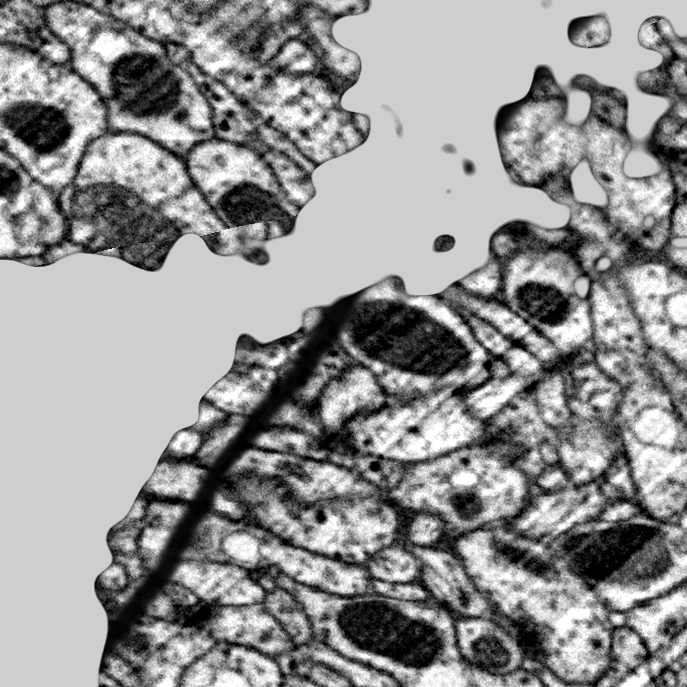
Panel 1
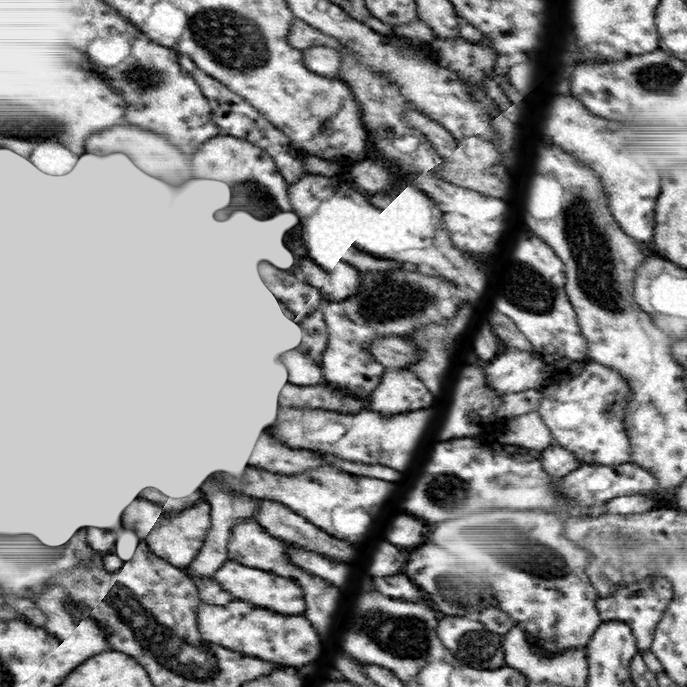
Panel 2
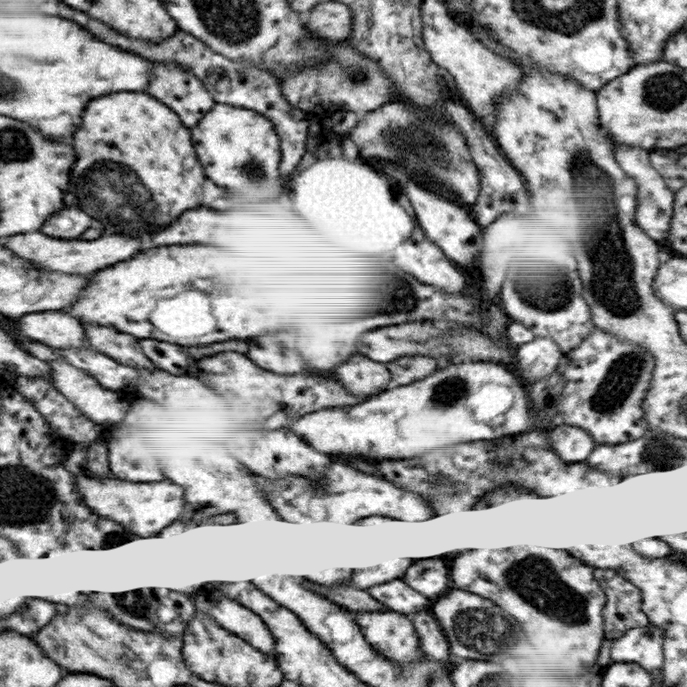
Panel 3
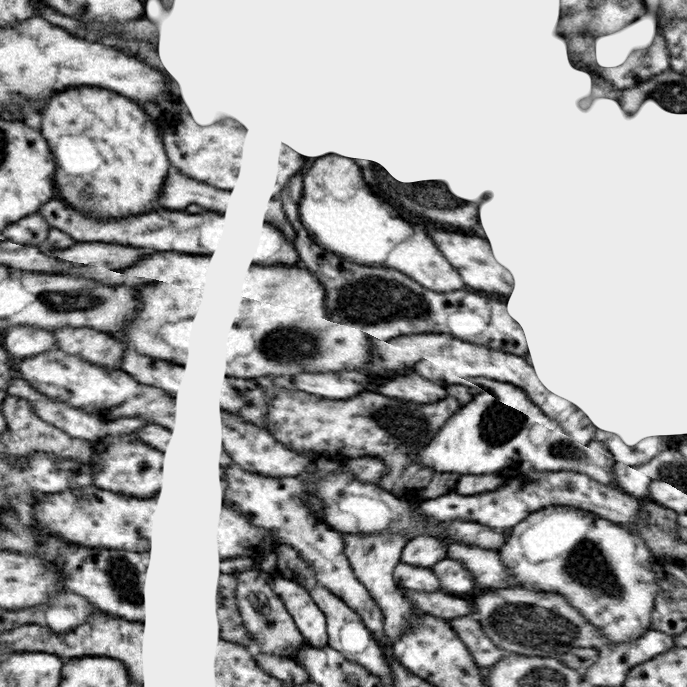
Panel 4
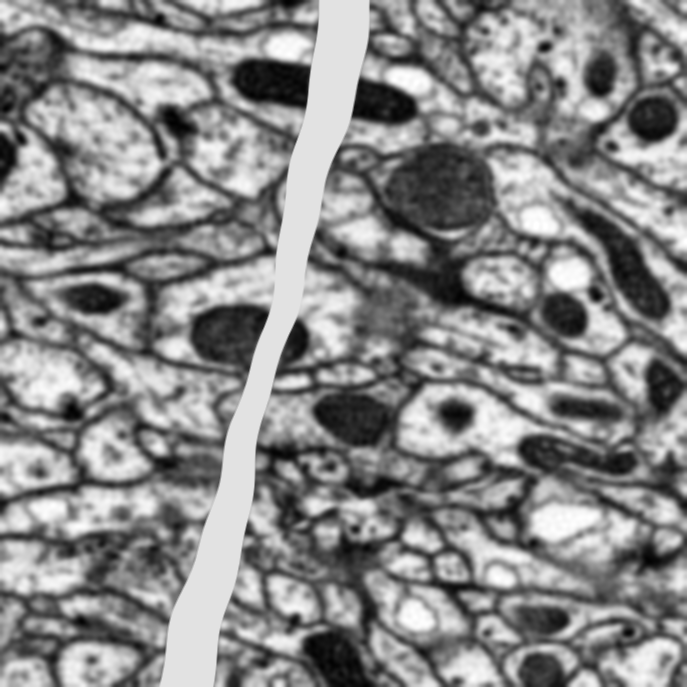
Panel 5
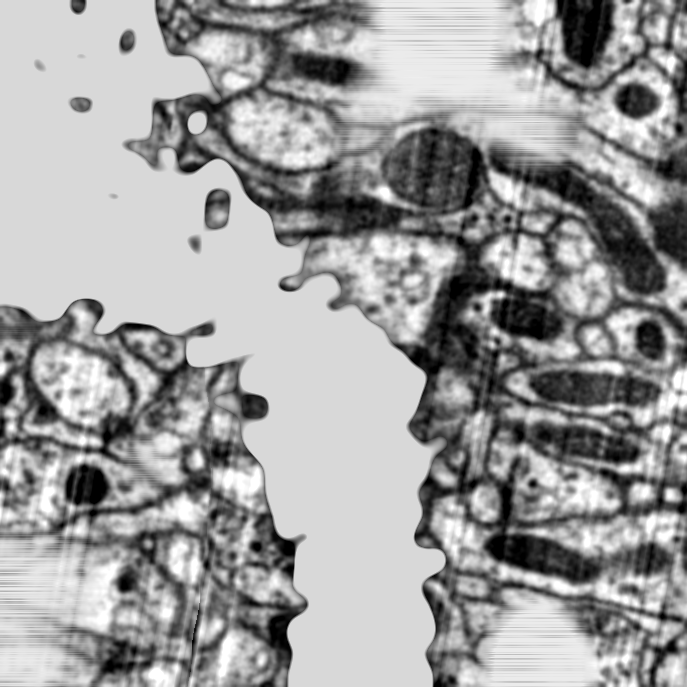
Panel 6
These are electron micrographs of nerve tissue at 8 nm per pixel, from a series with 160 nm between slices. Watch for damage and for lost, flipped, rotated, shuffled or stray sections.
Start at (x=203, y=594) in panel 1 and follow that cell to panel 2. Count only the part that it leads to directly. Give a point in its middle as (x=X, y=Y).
(x=267, y=591)

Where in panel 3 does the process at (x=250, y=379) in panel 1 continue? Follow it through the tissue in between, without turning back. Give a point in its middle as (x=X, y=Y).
(x=254, y=395)

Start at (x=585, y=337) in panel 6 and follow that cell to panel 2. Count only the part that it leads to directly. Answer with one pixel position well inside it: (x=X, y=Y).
(x=513, y=371)

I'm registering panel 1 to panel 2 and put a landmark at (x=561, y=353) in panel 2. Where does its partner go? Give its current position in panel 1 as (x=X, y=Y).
(x=574, y=360)

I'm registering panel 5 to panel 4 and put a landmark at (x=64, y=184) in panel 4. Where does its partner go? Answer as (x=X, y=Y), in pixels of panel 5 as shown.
(x=67, y=194)

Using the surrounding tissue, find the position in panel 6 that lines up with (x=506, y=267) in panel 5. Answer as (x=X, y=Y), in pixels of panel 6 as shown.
(x=500, y=244)

